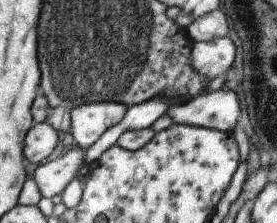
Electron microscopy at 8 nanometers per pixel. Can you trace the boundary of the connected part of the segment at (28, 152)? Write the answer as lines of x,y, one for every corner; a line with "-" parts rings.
45,122
34,124
24,138
22,154
28,162
40,164
53,150
58,142
59,132
48,126

